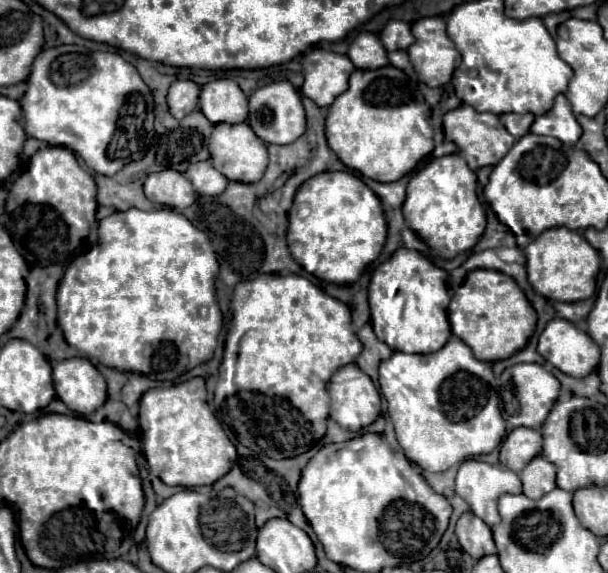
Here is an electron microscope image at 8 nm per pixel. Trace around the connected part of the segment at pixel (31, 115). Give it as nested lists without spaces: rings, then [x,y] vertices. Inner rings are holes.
[[[60,44],[44,48],[36,56],[26,84],[28,88],[20,106],[27,137],[76,152],[98,174],[114,176],[124,166],[124,162],[110,160],[106,148],[114,136],[118,110],[126,102],[126,96],[136,90],[148,90],[132,64],[112,52],[92,52],[84,46]]]

